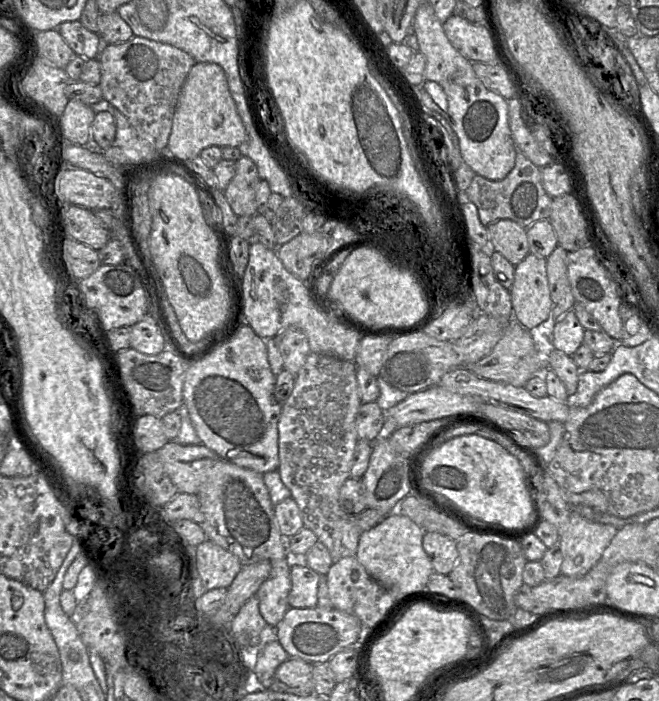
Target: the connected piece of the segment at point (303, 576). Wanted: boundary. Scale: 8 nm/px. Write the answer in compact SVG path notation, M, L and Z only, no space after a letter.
M292 561L290 569L291 590L288 604L293 608L314 608L317 606L318 586L322 575L302 561Z

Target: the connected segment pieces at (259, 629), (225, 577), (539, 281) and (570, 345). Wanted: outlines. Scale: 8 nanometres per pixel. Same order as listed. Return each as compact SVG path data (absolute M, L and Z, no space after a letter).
M257 593L241 607L230 628L233 635L260 636L262 637L262 644L268 637L274 637L275 631L275 628L270 627L260 613Z
M208 539L195 549L196 569L206 590L228 589L242 568L238 557Z
M529 253L514 268L514 281L508 290L513 317L530 330L544 322L551 312L546 259Z
M573 310L556 319L553 331L554 348L572 356L583 343L585 329Z

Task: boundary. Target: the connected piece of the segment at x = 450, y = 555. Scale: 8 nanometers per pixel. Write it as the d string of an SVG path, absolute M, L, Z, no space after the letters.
M425 532L422 547L428 555L433 571L448 575L458 562L456 541L438 532Z

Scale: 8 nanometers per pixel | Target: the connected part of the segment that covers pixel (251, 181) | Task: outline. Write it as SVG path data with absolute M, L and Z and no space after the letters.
M241 156L235 162L234 177L223 191L236 216L254 216L257 214L255 195L259 180L256 165L250 158Z

